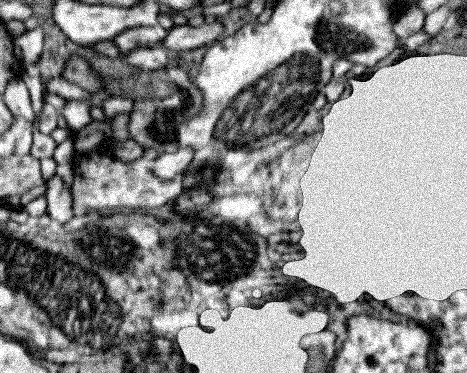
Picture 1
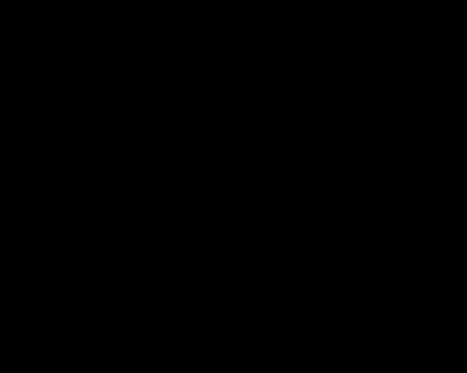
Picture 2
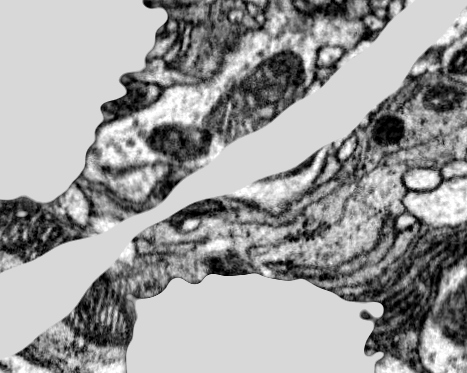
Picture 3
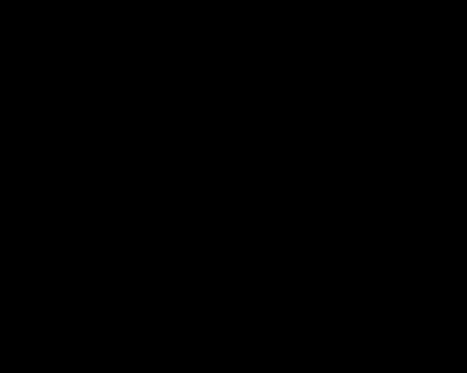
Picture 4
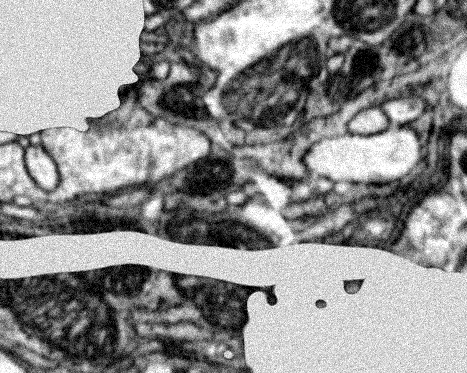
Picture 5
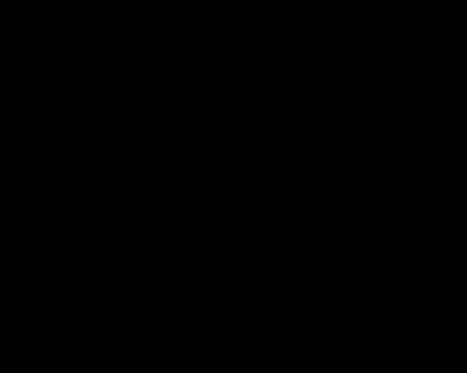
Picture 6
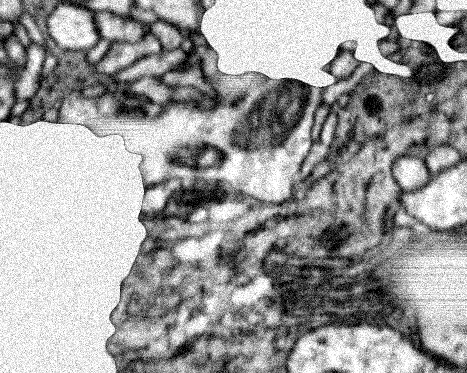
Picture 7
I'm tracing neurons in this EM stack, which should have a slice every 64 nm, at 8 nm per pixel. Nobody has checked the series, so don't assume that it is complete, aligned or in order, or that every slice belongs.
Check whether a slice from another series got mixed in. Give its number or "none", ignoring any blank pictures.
none

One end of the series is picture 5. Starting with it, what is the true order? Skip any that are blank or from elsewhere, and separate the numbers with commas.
5, 1, 3, 7

